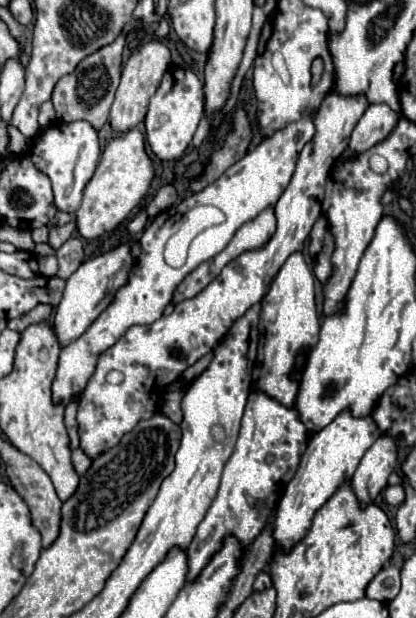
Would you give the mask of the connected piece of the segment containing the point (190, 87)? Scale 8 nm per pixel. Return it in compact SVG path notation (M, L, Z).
M169 68L149 102L149 110L145 116L145 128L147 128L147 140L151 150L161 160L179 160L187 146L191 144L191 138L199 126L199 120L203 118L203 84L197 78L197 74L189 68Z

